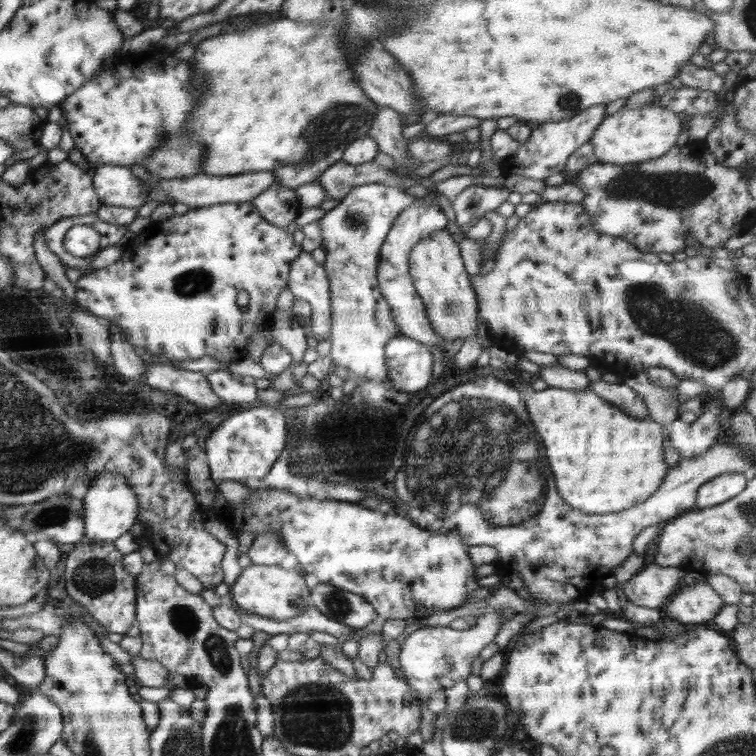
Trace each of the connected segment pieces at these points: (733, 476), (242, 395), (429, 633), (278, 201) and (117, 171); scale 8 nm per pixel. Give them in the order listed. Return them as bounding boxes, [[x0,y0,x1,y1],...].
[[694,471,749,509],[205,370,259,402],[400,610,507,695],[252,184,301,229],[89,165,148,209]]

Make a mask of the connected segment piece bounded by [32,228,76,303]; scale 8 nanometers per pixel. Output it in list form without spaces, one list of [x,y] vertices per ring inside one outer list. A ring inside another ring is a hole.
[[[41,228],[39,232],[35,233],[35,240],[33,241],[33,251],[37,257],[37,262],[45,273],[46,279],[53,282],[56,287],[62,288],[66,297],[71,299],[74,303],[76,288],[72,282],[70,282],[65,274],[64,265],[58,259],[56,254],[53,254],[46,245],[45,233],[48,228]]]

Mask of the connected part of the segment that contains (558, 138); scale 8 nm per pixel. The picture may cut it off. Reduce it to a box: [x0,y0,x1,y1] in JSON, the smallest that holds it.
[514,104,606,181]

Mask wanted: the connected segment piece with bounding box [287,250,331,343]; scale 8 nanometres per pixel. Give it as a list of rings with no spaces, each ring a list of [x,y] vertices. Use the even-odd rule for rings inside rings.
[[[302,250],[301,254],[292,262],[289,271],[287,288],[295,298],[308,302],[312,307],[312,331],[310,333],[313,343],[330,338],[331,331],[331,293],[330,282],[322,264],[317,264],[311,252]]]

